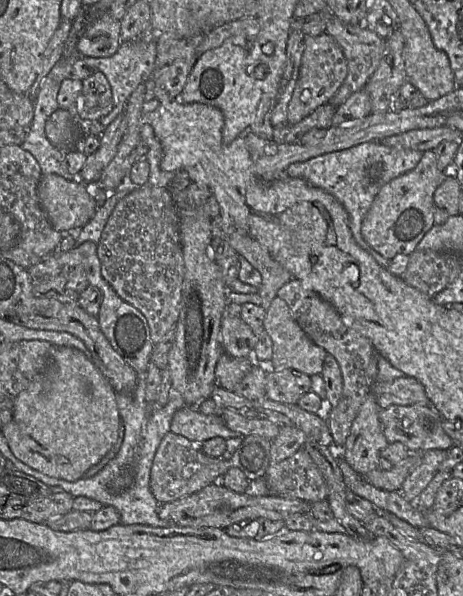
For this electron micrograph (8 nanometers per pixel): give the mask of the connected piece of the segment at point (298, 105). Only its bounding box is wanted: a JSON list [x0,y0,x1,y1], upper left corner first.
[287,32,348,125]

